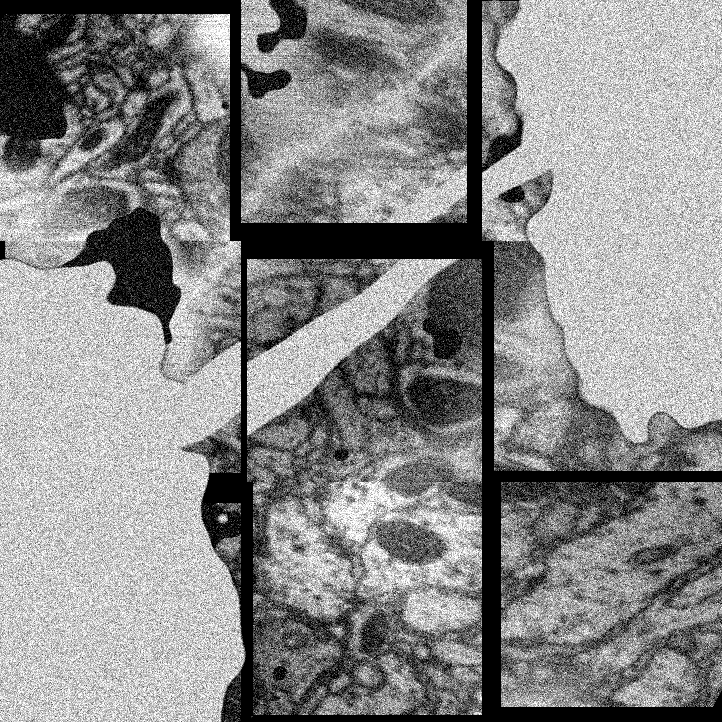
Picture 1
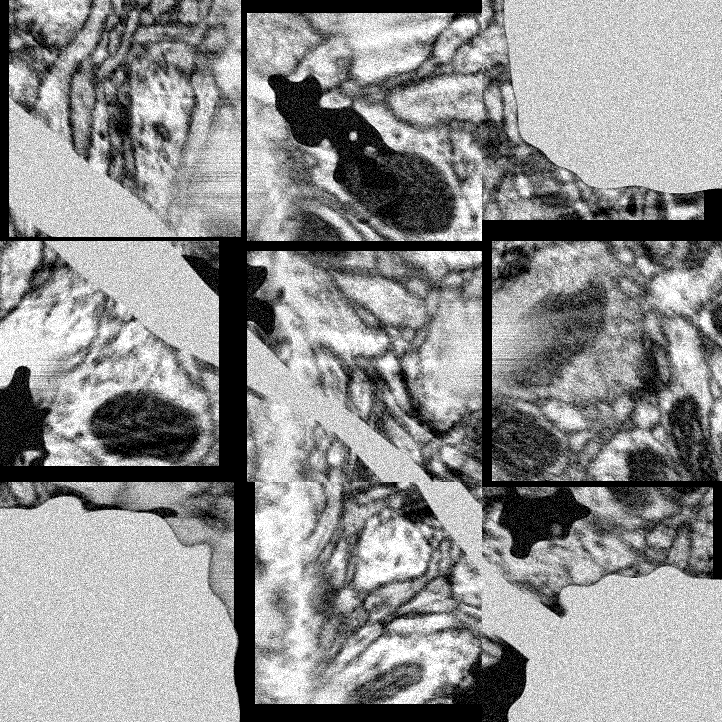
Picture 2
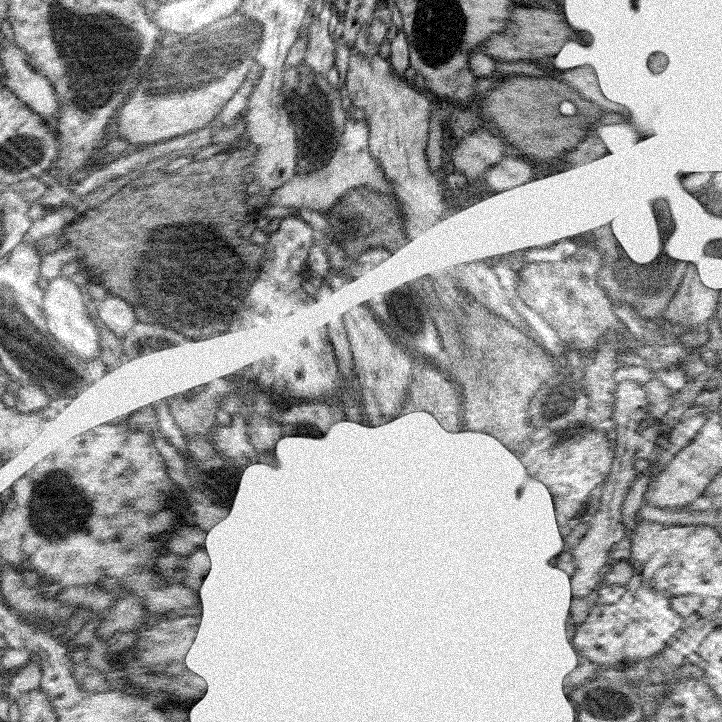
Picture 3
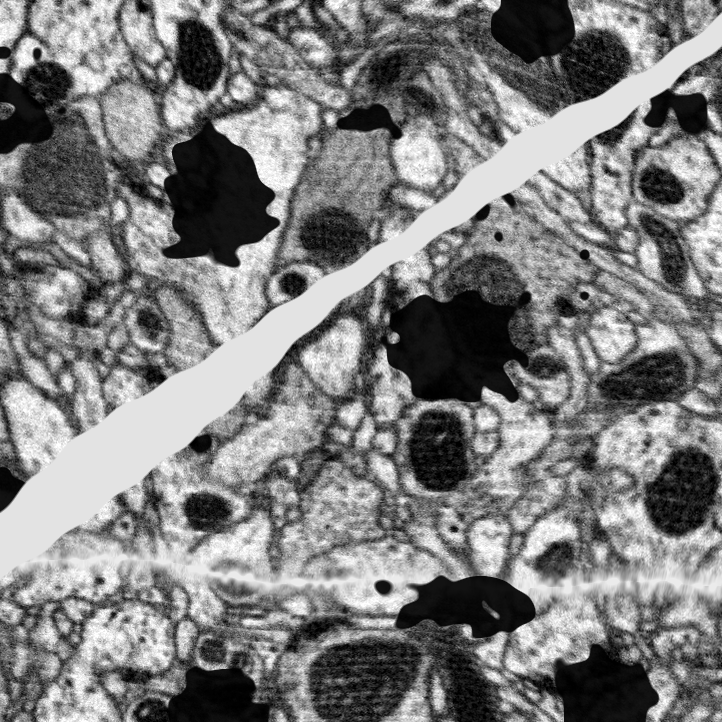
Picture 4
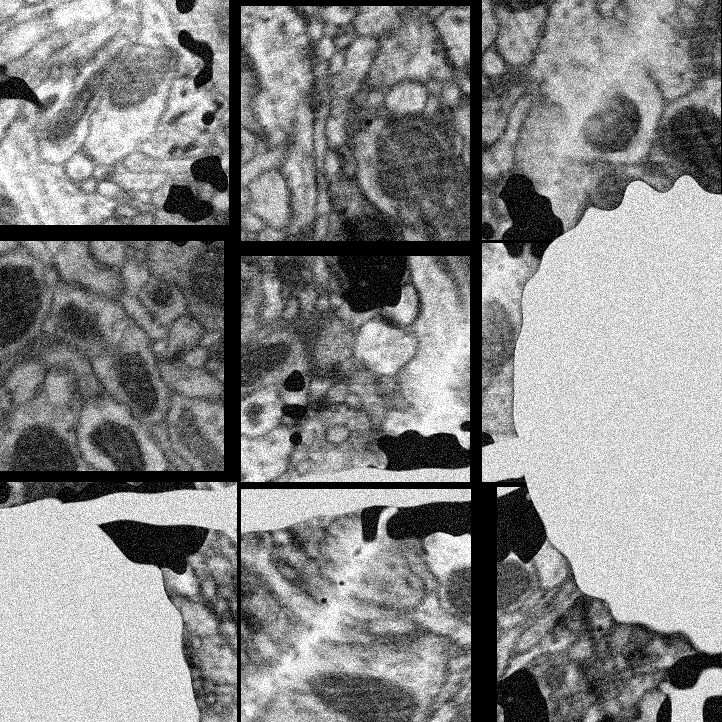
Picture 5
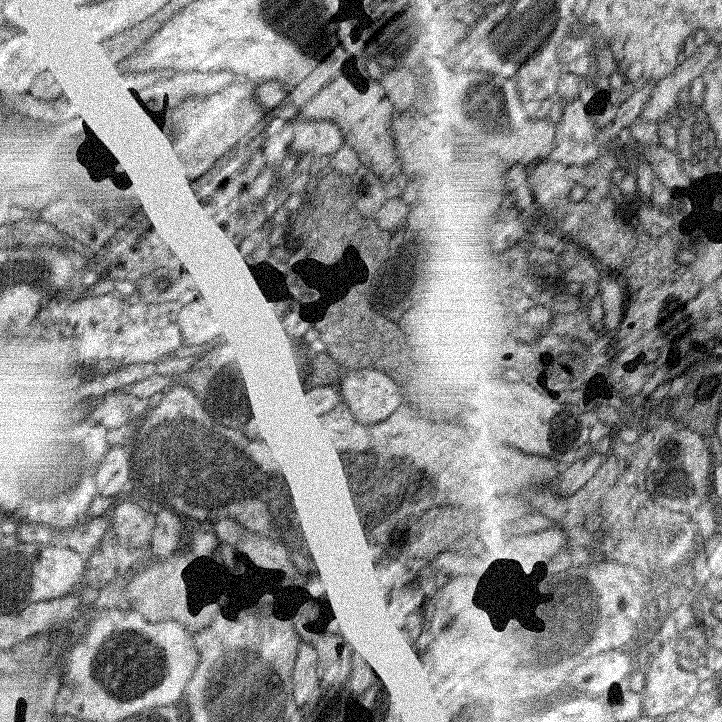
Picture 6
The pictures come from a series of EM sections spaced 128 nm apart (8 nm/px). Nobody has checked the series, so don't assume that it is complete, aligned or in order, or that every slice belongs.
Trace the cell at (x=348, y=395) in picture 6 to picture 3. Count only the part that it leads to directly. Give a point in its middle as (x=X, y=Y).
(x=377, y=368)

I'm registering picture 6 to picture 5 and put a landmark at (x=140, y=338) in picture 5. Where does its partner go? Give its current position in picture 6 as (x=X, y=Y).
(x=409, y=170)

